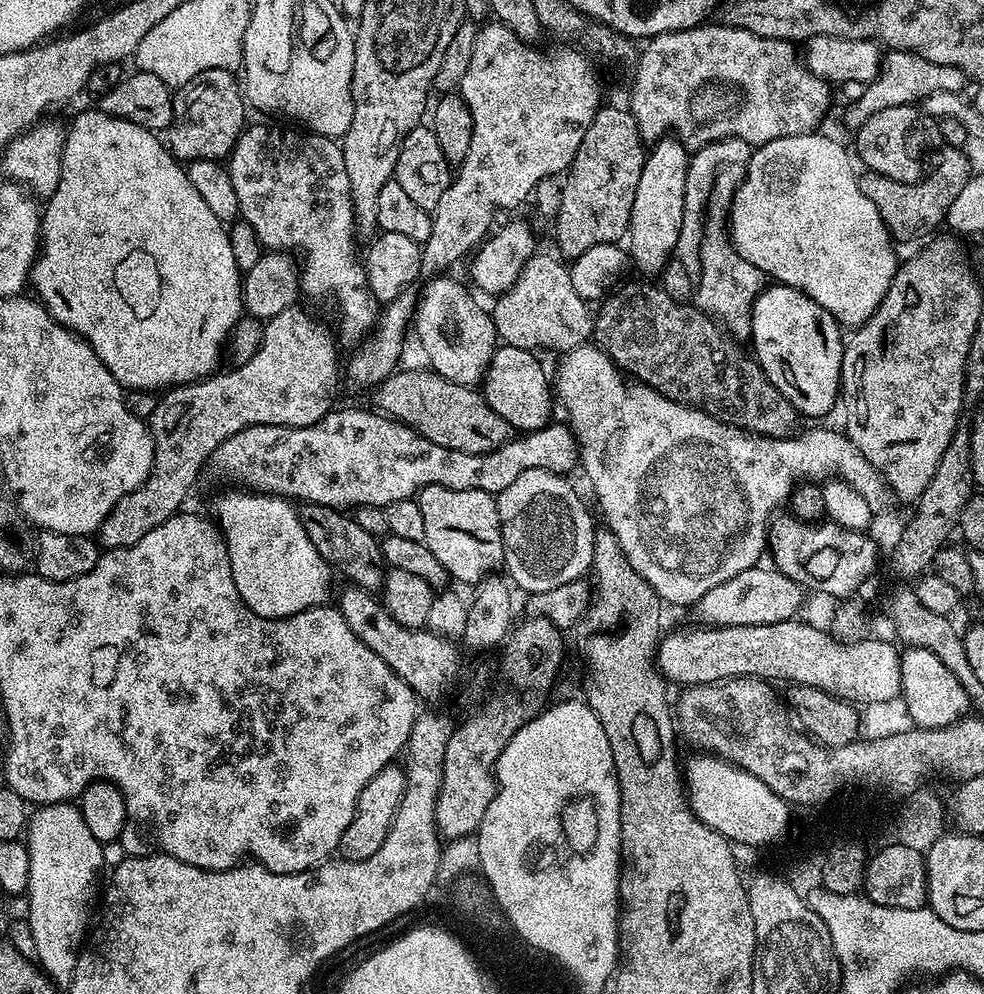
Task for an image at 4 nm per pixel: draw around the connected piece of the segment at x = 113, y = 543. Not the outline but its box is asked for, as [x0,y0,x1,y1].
[98,306,338,549]

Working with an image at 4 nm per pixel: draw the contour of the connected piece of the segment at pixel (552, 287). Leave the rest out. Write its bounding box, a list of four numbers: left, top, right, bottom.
[490,256,593,354]

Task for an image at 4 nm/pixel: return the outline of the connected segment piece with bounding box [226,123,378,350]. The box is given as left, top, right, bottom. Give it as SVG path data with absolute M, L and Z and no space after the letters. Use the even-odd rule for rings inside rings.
M249 123L236 139L227 157L226 167L234 194L238 194L239 219L255 234L261 249L286 252L298 257L303 299L329 300L336 307L337 324L336 328L334 324L334 332L339 343L343 347L345 344L348 350L355 350L365 343L366 334L375 329L378 302L368 288L363 259L359 255L352 256L358 236L350 198L350 178L346 178L342 147L331 136L318 136L307 130L296 131L300 132Z

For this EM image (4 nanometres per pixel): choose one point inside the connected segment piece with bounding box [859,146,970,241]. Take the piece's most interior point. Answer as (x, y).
(908, 210)

